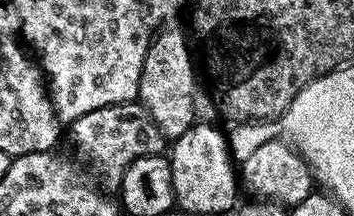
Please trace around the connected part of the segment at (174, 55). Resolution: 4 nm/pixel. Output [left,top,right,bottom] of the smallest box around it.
[137,27,196,143]

